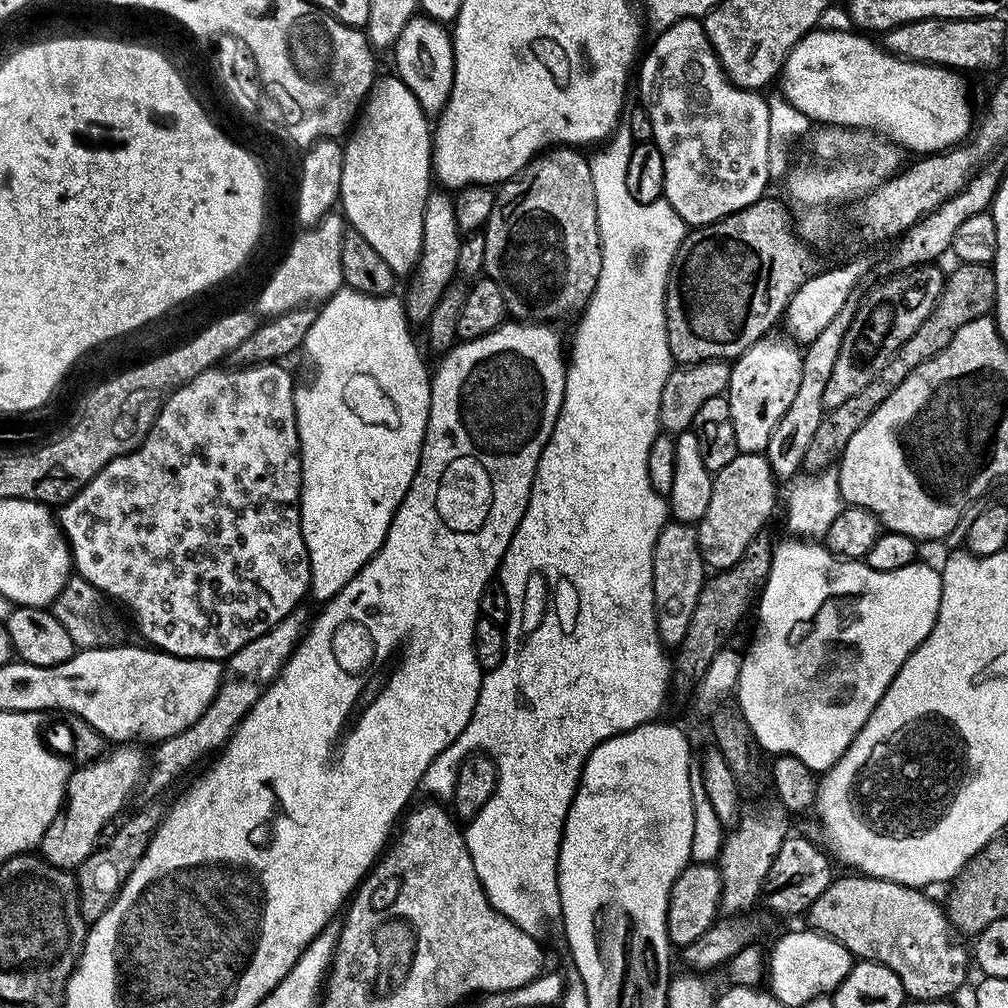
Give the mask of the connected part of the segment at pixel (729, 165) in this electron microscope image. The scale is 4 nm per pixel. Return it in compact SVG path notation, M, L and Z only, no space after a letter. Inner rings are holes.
M685 18L683 20L676 20L668 29L659 33L655 39L656 41L653 42L652 49L648 52L648 57L644 60L644 65L642 65L642 60L638 68L638 76L640 72L639 103L644 108L646 114L649 115L650 123L653 127L652 140L662 154L662 162L664 163L663 197L665 203L668 203L683 218L685 225L700 227L706 224L713 224L713 222L731 213L736 213L738 210L752 205L767 193L764 191L770 186L767 168L767 155L770 149L770 110L768 109L768 102L759 91L739 88L738 85L729 80L727 74L724 72L723 66L720 64L720 60L716 56L716 51L712 49L712 43L708 41L708 35L706 34L703 23L699 19Z

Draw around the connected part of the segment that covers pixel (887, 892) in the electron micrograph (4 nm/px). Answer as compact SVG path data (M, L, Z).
M863 874L837 875L818 898L808 907L806 919L809 929L834 938L853 957L862 960L873 960L882 966L890 966L904 987L905 997L914 1000L946 1000L955 997L955 992L964 984L970 968L970 952L963 948L956 939L948 913L940 908L927 895L927 891L919 888L907 888L905 884L890 882L882 878L874 878Z

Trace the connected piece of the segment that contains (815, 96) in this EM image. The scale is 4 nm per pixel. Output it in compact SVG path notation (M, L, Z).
M813 30L803 36L790 50L790 54L784 59L784 67L780 70L778 77L779 91L802 114L809 117L812 122L820 126L835 126L837 128L859 128L871 130L889 140L901 149L916 152L912 154L931 154L943 152L949 148L955 148L957 144L967 141L974 128L974 116L972 120L972 108L968 105L968 92L960 81L961 73L951 68L941 68L938 64L918 64L914 60L903 60L893 52L885 50L879 43L876 44L871 35L861 34L859 31L848 32Z

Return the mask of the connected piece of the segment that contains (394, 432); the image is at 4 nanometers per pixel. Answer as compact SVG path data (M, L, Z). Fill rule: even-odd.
M342 286L327 300L319 305L314 326L310 326L304 339L302 349L303 355L308 355L310 363L316 367L316 373L312 376L312 381L305 388L297 387L294 395L296 398L296 429L300 439L300 473L302 482L300 483L300 525L302 526L302 538L306 542L308 551L308 561L310 562L310 589L311 599L323 602L330 599L350 578L362 570L362 566L373 556L382 546L386 534L390 530L390 522L410 486L410 482L416 476L416 471L420 465L420 451L424 445L424 431L428 421L428 411L430 410L430 394L432 393L432 381L430 379L430 368L424 365L424 360L420 357L420 352L416 349L416 340L412 337L413 329L407 314L404 313L404 300L399 295L391 296L371 296L362 294L358 290Z

